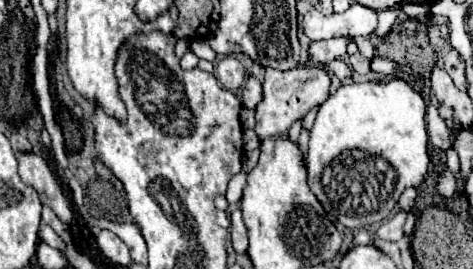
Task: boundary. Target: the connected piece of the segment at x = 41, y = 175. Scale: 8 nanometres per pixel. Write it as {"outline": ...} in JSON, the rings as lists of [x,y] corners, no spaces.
{"outline":[[[20,152],[18,154],[18,172],[22,182],[30,184],[38,194],[42,204],[50,206],[56,216],[62,222],[70,222],[72,220],[72,210],[62,194],[62,188],[58,186],[54,174],[50,172],[46,160],[34,152]]]}

